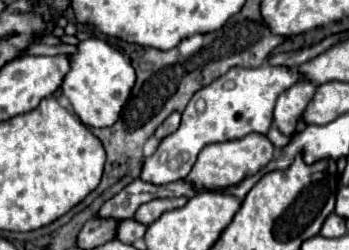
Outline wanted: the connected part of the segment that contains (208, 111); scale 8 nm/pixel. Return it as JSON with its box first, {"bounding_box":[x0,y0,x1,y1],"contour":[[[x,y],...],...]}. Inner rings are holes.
{"bounding_box":[140,66,304,184],"contour":[[[260,66],[260,68],[232,68],[210,86],[198,90],[182,112],[182,124],[176,132],[166,136],[158,150],[144,160],[140,178],[152,184],[168,184],[174,180],[182,180],[190,174],[200,150],[206,144],[236,140],[250,132],[266,134],[272,126],[272,110],[280,92],[294,86],[298,80],[304,80],[294,68],[288,66]],[[202,98],[206,102],[204,112],[196,112],[194,104]]]}

